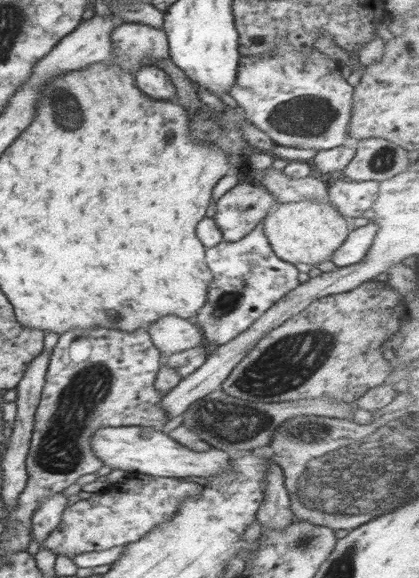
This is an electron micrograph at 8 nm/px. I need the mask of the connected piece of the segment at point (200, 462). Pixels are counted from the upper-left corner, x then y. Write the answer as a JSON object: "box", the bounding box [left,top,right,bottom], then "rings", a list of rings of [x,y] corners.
{"box":[90,426,230,478],"rings":[[[106,426],[99,428],[94,432],[90,440],[92,451],[97,458],[102,460],[102,464],[109,466],[112,470],[126,470],[127,472],[136,472],[149,474],[156,477],[185,478],[185,476],[201,476],[203,478],[217,477],[218,474],[228,473],[230,471],[230,458],[224,450],[210,448],[209,450],[191,450],[182,443],[175,442],[168,433],[159,431],[153,427],[144,426]]]}

